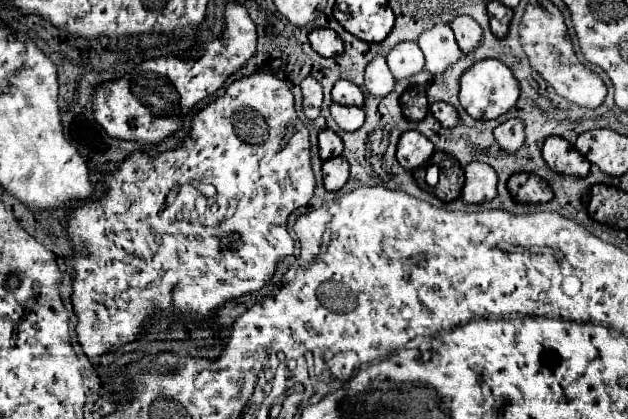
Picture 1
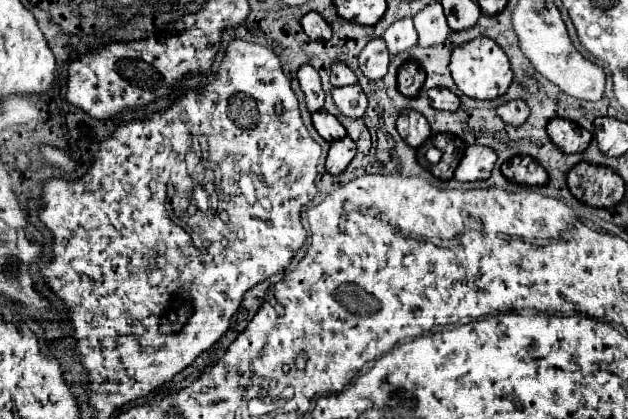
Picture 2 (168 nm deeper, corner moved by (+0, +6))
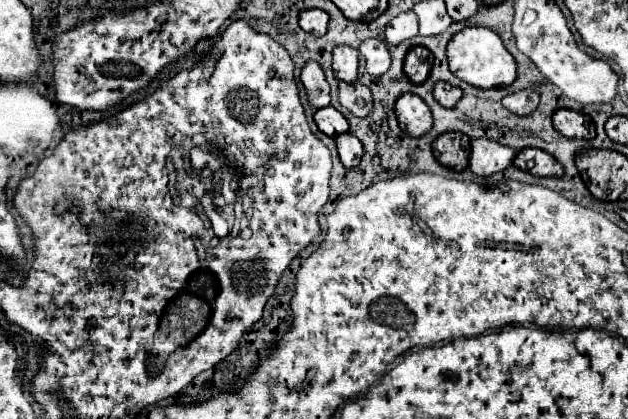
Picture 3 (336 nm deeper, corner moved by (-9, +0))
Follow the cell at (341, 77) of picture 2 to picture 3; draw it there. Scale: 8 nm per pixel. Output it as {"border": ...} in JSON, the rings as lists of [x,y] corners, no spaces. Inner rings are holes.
{"border":[[[339,46],[333,50],[333,74],[337,80],[357,80],[357,50],[351,46]]]}

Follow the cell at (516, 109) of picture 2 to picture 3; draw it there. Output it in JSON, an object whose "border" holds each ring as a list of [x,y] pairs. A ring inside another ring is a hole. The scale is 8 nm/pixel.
{"border":[[[519,90],[515,94],[507,94],[501,102],[503,102],[505,108],[515,112],[517,116],[527,116],[527,114],[531,114],[537,108],[539,94],[531,92],[531,90]]]}

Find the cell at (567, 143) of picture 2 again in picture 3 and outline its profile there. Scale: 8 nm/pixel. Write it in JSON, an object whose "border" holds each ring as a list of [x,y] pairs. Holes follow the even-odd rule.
{"border":[[[555,110],[553,126],[555,126],[555,130],[559,130],[561,134],[565,134],[569,138],[587,138],[589,140],[595,136],[593,120],[587,114],[575,112],[575,110]]]}

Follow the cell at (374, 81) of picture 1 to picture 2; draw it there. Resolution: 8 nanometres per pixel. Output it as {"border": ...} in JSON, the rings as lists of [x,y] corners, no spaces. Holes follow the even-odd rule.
{"border":[[[382,38],[370,40],[366,48],[360,52],[358,60],[360,60],[360,70],[364,72],[366,78],[370,80],[384,78],[388,72],[388,64],[390,64],[386,42]]]}

